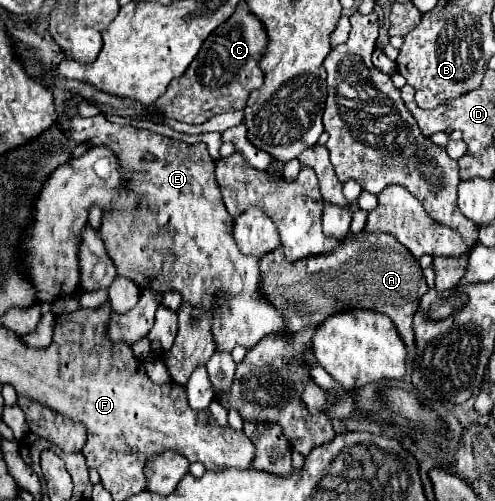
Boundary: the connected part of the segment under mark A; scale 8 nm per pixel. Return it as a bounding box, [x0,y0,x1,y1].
[260,233,428,359]

